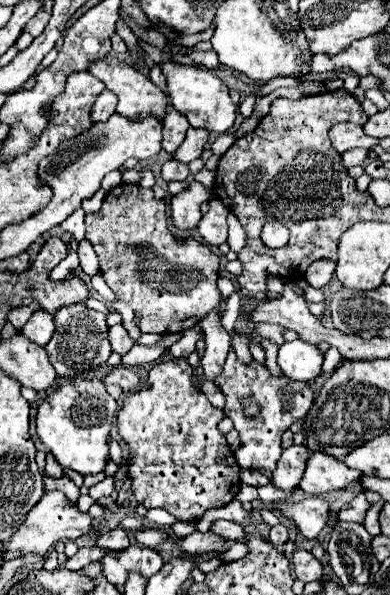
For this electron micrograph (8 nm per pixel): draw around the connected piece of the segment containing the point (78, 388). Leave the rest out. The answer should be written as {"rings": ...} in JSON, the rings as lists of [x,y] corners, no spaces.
{"rings":[[[65,380],[57,390],[41,398],[37,408],[37,436],[61,466],[71,468],[83,476],[97,474],[105,470],[105,460],[109,456],[107,436],[111,432],[115,412],[117,402],[109,396],[101,380]]]}

